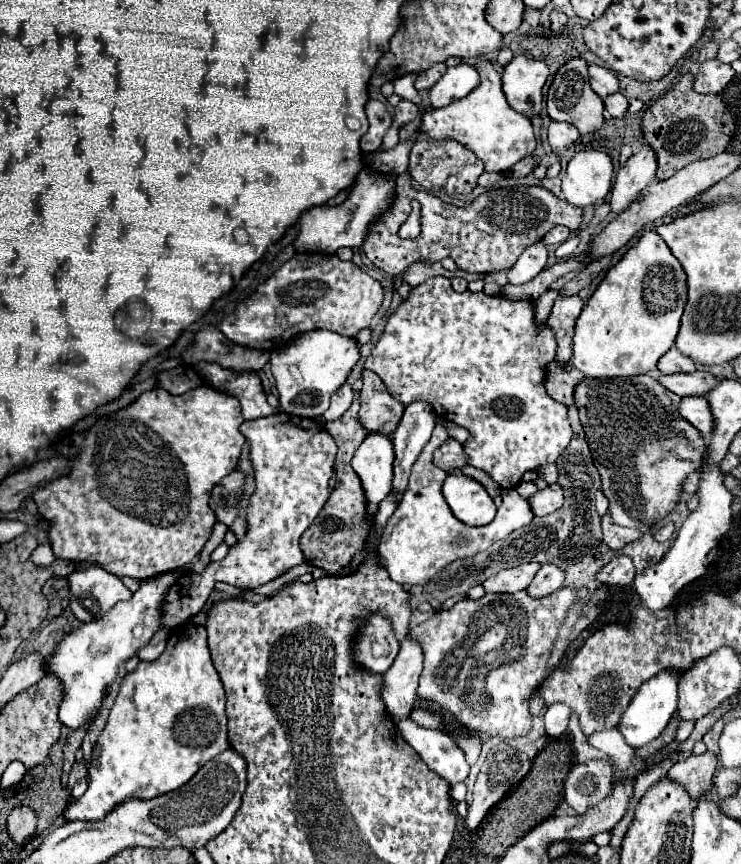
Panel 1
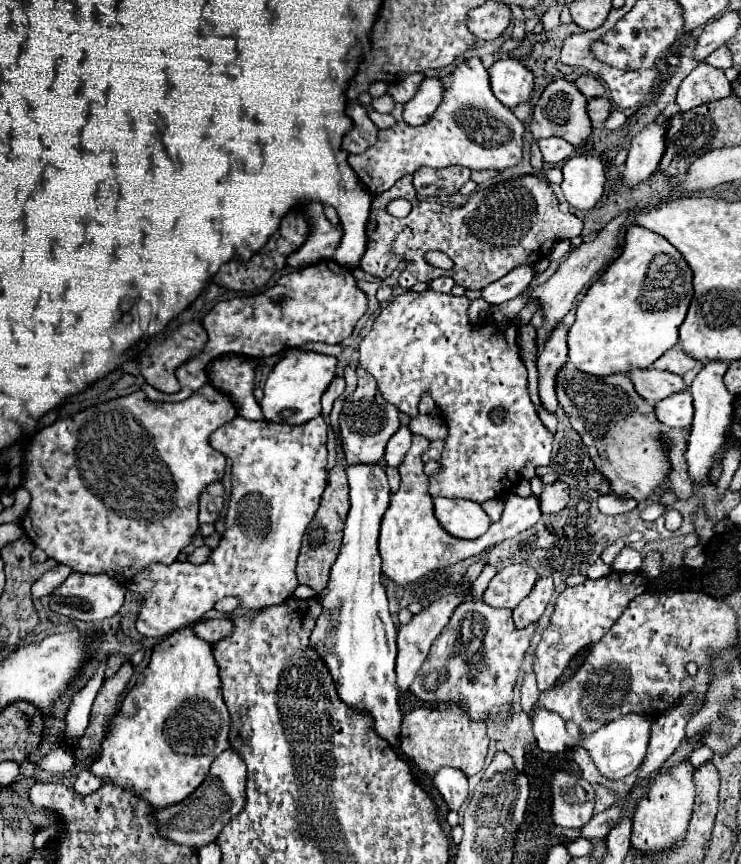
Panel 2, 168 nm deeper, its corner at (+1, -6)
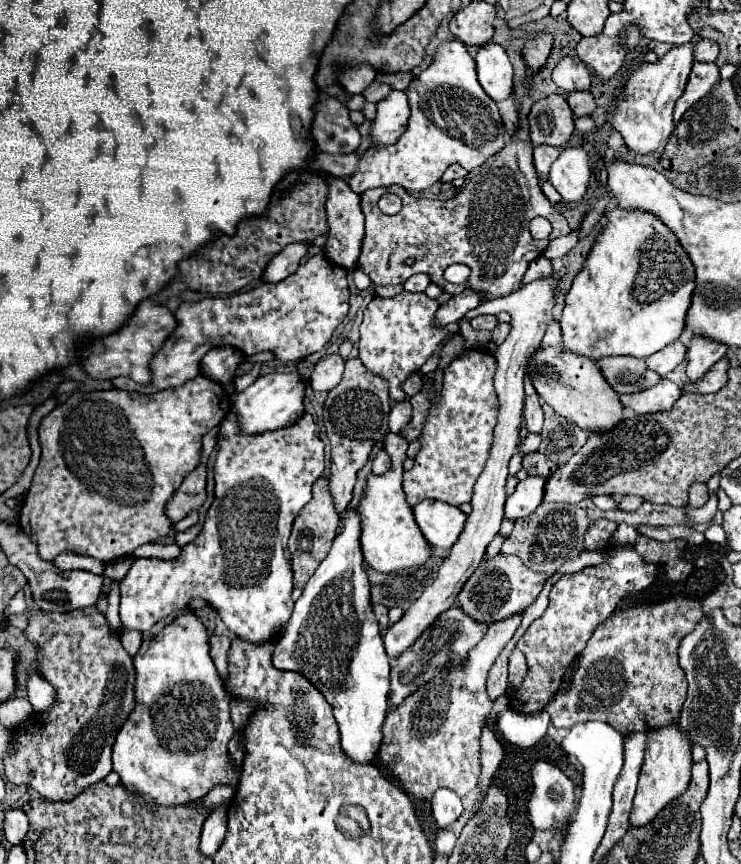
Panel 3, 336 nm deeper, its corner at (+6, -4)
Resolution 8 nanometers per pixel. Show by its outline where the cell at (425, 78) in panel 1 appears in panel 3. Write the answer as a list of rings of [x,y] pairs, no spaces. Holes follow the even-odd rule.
[[[373,81],[373,85],[369,85],[367,89],[363,89],[361,95],[365,97],[365,101],[369,101],[369,103],[377,103],[377,101],[381,101],[383,97],[387,97],[389,91],[391,91],[389,85],[379,83],[379,81]]]

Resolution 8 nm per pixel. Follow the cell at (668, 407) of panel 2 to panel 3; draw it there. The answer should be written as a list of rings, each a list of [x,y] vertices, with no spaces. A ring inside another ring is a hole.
[[[661,379],[657,385],[647,387],[643,391],[637,393],[627,393],[627,395],[619,395],[619,401],[633,409],[637,415],[647,415],[647,413],[655,413],[655,411],[663,411],[663,409],[671,409],[673,403],[681,397],[681,387],[677,387],[673,381],[669,379]]]

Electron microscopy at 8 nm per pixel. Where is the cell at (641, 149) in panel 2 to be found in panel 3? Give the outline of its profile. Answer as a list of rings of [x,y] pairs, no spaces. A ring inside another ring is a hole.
[[[691,43],[673,47],[669,53],[665,53],[661,59],[655,63],[641,63],[629,79],[625,81],[623,93],[617,99],[617,107],[611,115],[611,125],[623,135],[629,151],[637,155],[653,153],[661,147],[663,139],[671,135],[675,129],[673,125],[673,109],[677,99],[683,95],[687,77],[691,73],[693,65],[693,53],[691,53]]]

